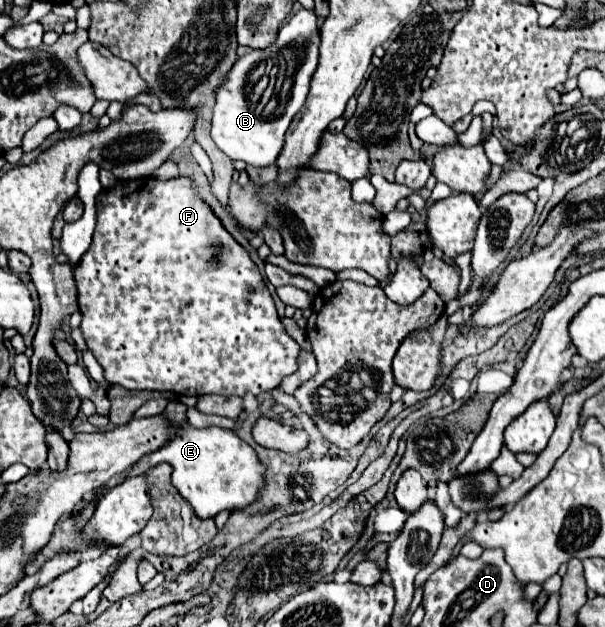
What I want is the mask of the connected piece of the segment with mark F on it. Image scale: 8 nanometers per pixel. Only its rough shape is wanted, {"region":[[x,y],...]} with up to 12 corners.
{"region":[[191,177],[95,197],[73,267],[111,385],[259,395],[297,369]]}

